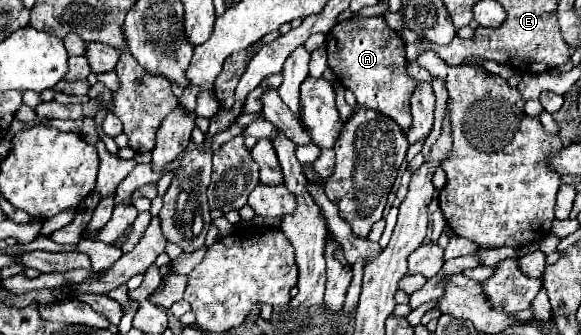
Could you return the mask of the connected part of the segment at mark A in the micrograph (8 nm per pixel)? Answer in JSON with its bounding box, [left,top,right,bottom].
[326,16,418,134]

